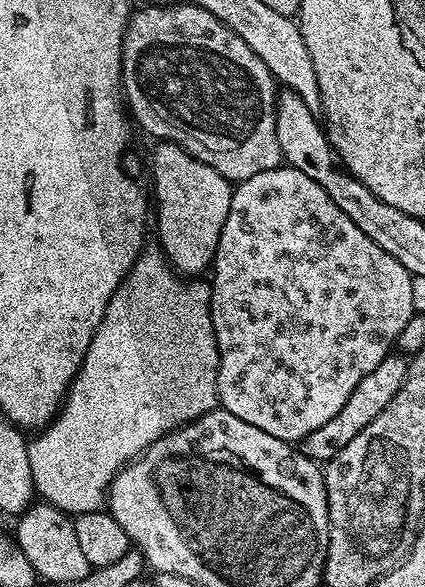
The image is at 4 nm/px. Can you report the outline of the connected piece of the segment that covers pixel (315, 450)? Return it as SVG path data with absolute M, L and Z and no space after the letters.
M389 353L373 371L362 377L362 381L358 381L358 389L350 393L350 401L346 401L343 409L326 421L322 429L314 429L314 433L303 439L304 454L317 461L327 461L346 449L346 445L350 445L350 441L354 441L354 437L358 437L358 433L362 433L362 429L366 429L366 425L370 425L370 421L374 421L374 417L378 417L378 413L382 413L390 401L394 401L394 393L398 393L398 389L402 389L402 381L406 381L408 365L409 360L403 354Z

